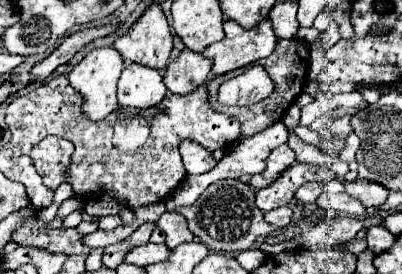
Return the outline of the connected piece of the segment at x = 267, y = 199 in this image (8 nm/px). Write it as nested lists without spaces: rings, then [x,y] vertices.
[[[293,164],[291,168],[283,170],[273,184],[257,190],[255,204],[265,212],[285,206],[293,198],[295,190],[307,182],[327,182],[323,183],[323,192],[329,192],[329,194],[331,191],[345,192],[345,187],[336,178],[329,182],[333,176],[335,174],[329,168],[323,168],[317,164]]]

